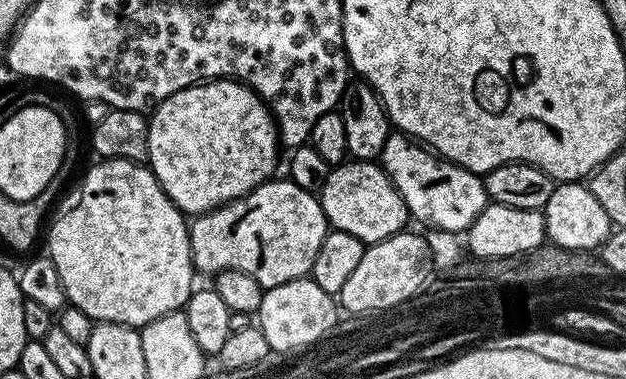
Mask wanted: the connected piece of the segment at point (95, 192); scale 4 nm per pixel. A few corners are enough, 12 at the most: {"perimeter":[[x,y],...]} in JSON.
{"perimeter":[[97,161],[48,228],[65,298],[140,329],[195,290],[148,166]]}

